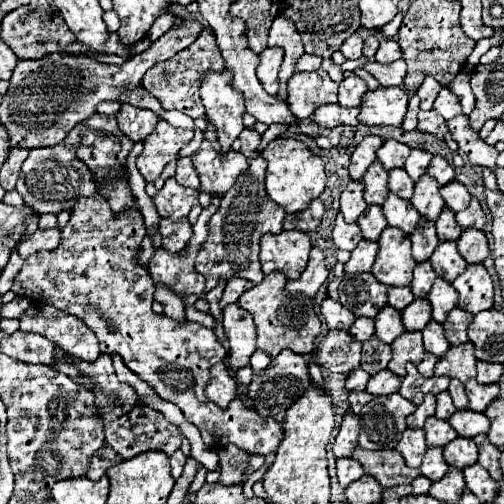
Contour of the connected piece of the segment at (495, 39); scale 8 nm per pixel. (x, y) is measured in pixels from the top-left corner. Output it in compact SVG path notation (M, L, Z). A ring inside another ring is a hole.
M498 30L498 32L496 32L496 36L492 36L492 38L478 40L478 44L476 44L474 52L472 52L472 54L470 54L470 58L468 58L468 64L470 64L470 66L478 66L478 60L482 58L482 54L486 54L492 46L500 46L500 32L502 32L502 30Z

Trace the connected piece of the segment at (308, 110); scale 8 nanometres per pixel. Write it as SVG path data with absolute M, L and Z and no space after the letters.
M324 70L296 72L288 80L288 108L296 118L310 118L322 104L338 102L338 84Z

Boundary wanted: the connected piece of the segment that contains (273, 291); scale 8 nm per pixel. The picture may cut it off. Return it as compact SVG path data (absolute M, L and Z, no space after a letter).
M276 270L270 276L264 276L260 284L246 290L238 306L254 316L256 322L256 346L274 358L282 350L292 350L296 354L310 354L314 350L314 340L320 334L320 318L314 312L312 298L306 298L304 294L286 294L286 276Z

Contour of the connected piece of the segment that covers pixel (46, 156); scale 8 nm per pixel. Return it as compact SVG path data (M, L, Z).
M94 114L90 120L78 124L74 130L68 132L68 136L58 142L58 146L46 146L46 148L32 148L28 158L24 160L22 164L22 170L20 170L20 178L18 178L18 184L16 184L16 190L18 194L24 198L24 202L28 206L32 206L36 212L44 214L44 212L52 212L52 214L58 214L60 210L66 210L66 208L74 208L76 200L80 196L92 196L96 194L96 184L92 180L92 172L88 170L88 166L76 158L76 148L80 146L80 130L82 128L94 128L94 130L102 130L102 132L110 132L110 134L116 134L120 140L122 140L122 150L118 154L118 160L124 162L130 148L132 148L132 142L130 138L126 138L118 126L116 126L116 116L102 116L102 114Z

